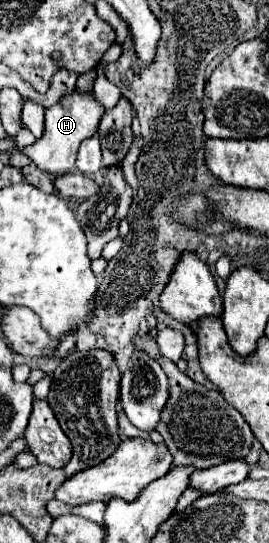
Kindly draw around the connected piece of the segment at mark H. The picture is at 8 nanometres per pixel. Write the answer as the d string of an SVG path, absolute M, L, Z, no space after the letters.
M77 87L61 97L61 103L55 103L53 107L45 109L45 131L39 141L35 141L31 147L23 149L23 153L49 177L63 175L67 171L75 169L75 159L77 159L77 149L83 139L89 139L97 133L101 115L103 115L103 105L93 97L91 91L79 91Z

